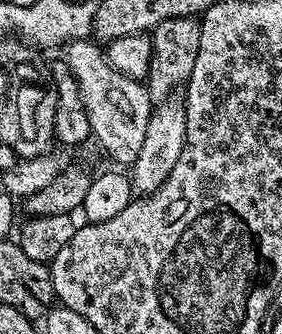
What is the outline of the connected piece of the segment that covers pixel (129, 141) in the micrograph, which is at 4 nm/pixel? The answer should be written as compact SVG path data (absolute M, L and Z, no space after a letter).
M81 38L78 42L68 43L64 47L65 62L68 73L73 75L77 87L81 93L83 104L87 108L87 120L91 124L91 135L122 167L132 167L133 161L139 156L139 150L143 148L143 140L147 136L147 124L153 114L154 103L149 100L149 91L136 78L128 78L119 73L110 64L106 51L96 41L89 38Z

